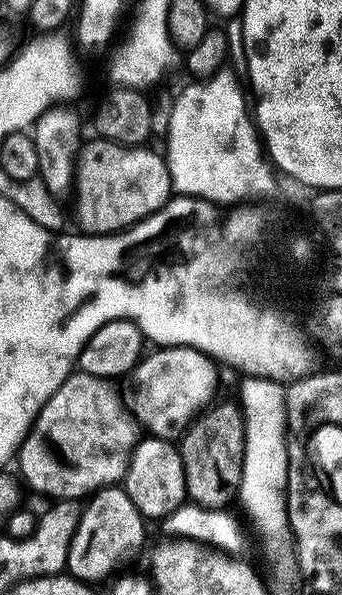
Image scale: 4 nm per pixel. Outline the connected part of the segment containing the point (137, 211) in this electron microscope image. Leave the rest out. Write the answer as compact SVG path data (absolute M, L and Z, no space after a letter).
M92 138L92 141L85 143L81 147L75 161L74 161L74 190L76 188L76 220L80 223L79 231L84 234L91 234L94 236L106 236L113 232L123 232L124 229L132 227L133 224L144 220L150 214L157 212L163 204L168 203L170 197L173 195L174 189L172 187L172 179L168 173L168 162L163 155L160 156L156 152L151 152L148 146L125 146L116 144L112 140L103 138Z

